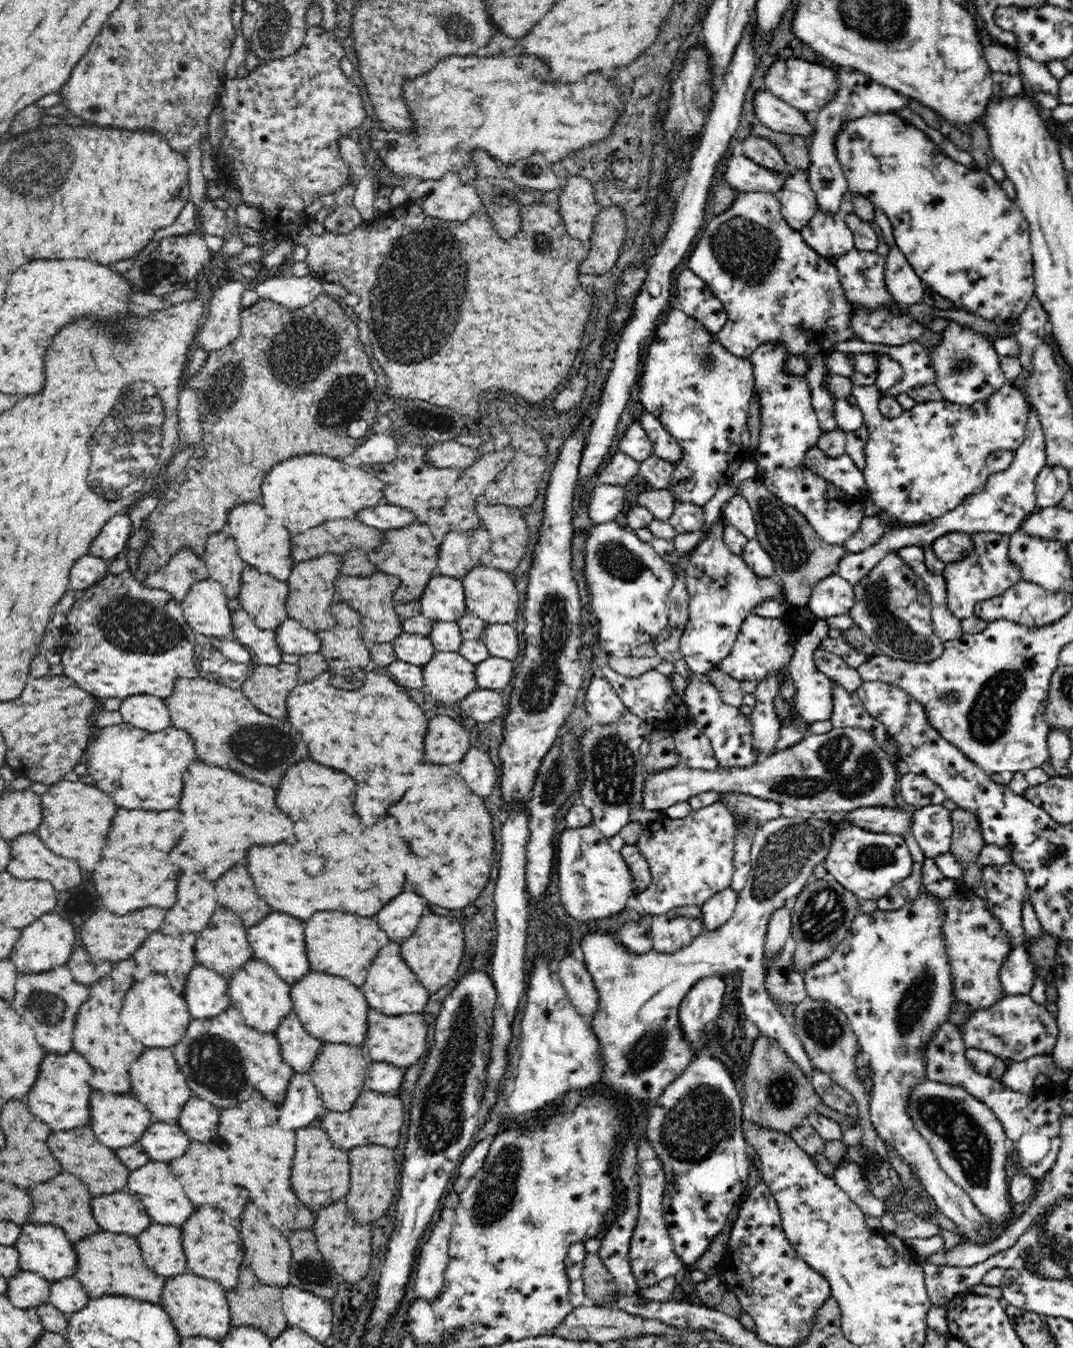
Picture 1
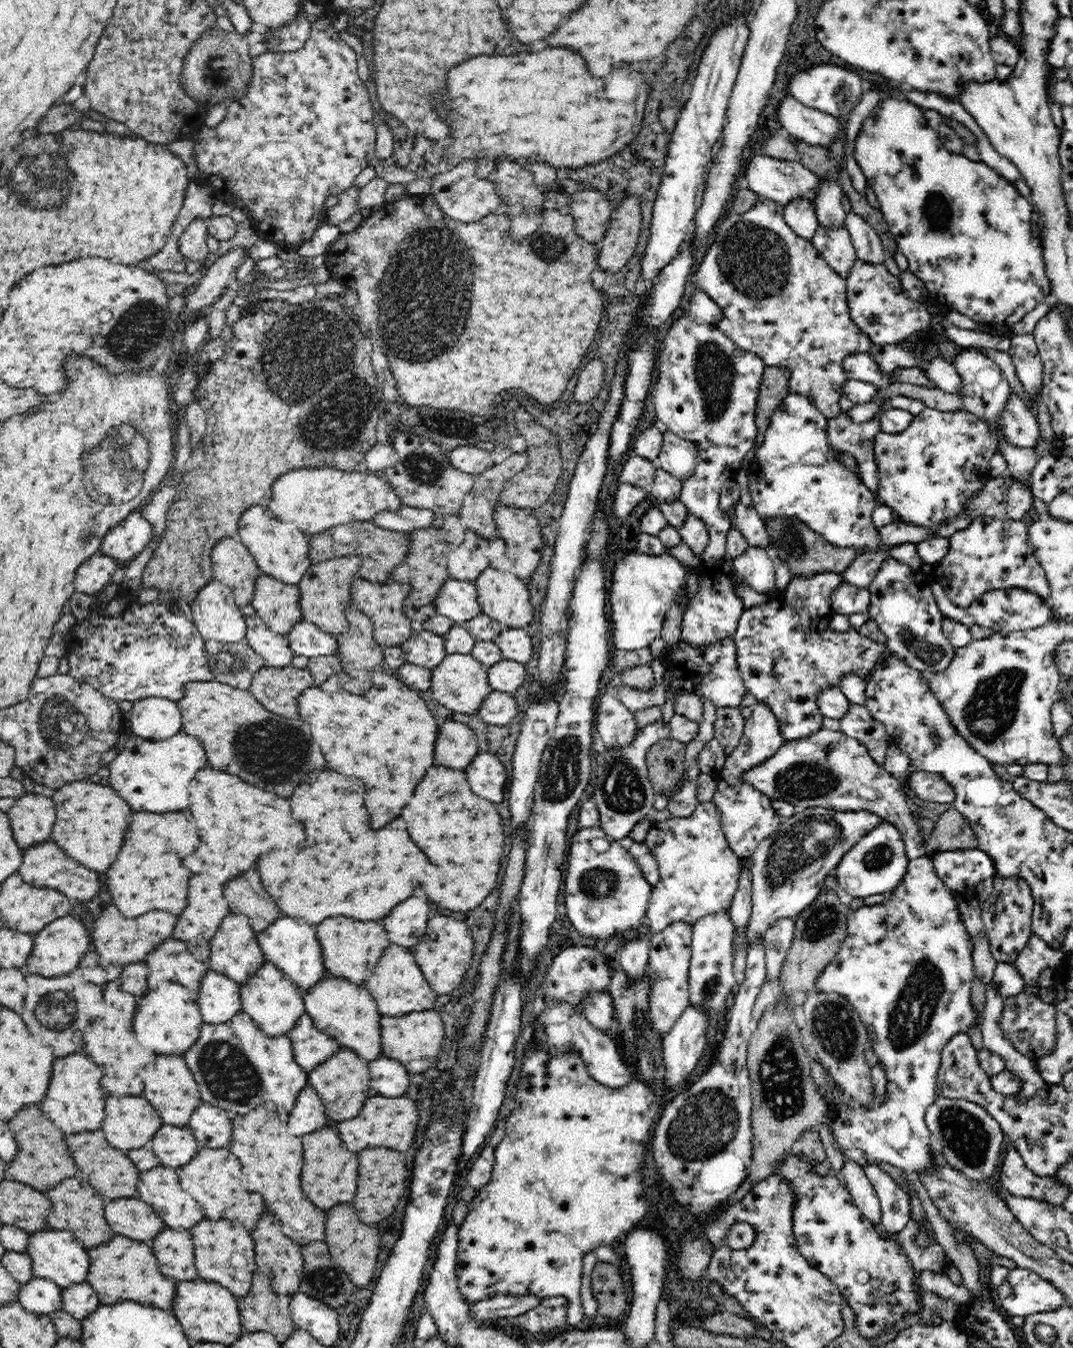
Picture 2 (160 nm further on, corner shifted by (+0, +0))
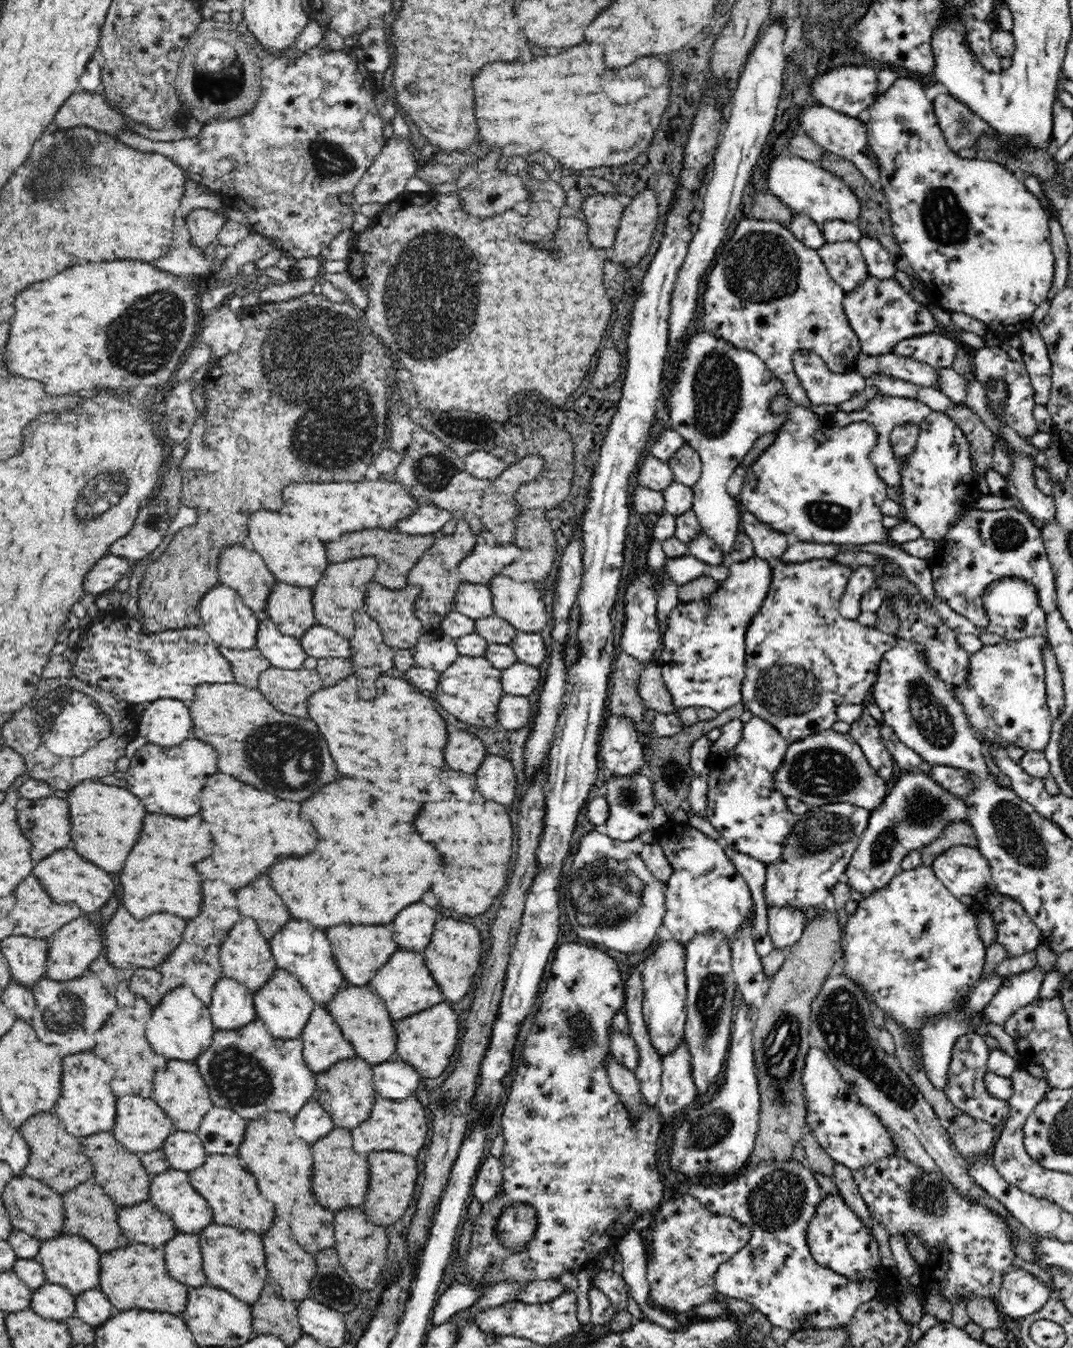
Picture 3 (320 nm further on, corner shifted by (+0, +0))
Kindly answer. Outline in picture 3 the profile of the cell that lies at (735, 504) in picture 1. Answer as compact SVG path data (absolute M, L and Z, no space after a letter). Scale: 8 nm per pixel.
M748 511L741 514L740 531L751 538L755 555L769 562L779 559L789 548L785 533L772 529Z

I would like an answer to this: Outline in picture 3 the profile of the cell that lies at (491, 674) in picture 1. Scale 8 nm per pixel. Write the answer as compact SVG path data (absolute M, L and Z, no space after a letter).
M516 662L499 675L506 695L530 696L540 686L540 670L537 667Z

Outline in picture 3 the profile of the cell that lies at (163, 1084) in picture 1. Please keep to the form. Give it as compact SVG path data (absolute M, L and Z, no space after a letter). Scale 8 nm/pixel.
M174 1060L164 1072L154 1074L154 1100L174 1122L177 1131L197 1133L203 1115L213 1106L206 1083L198 1069L194 1062Z

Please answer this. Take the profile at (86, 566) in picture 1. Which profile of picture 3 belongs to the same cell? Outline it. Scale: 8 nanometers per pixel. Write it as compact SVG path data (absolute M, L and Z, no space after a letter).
M106 555L92 566L84 580L84 592L99 596L113 590L116 583L130 572L130 561L120 556Z

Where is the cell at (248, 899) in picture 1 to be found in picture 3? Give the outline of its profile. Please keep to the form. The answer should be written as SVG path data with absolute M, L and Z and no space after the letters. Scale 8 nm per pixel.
M260 876L254 884L236 892L238 910L244 917L253 918L259 932L270 940L286 922L290 922L290 912L286 910L282 898L272 890L270 878Z

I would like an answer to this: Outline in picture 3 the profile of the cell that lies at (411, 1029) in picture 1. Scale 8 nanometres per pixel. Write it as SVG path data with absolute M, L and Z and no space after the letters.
M448 1002L394 1021L396 1035L395 1053L399 1060L410 1064L422 1078L436 1078L452 1064L452 1056L460 1043L458 1038L459 1016Z

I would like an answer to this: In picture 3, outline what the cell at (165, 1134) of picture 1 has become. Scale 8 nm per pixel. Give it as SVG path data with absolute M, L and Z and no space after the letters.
M175 1130L163 1140L160 1148L170 1168L187 1173L195 1168L200 1168L200 1165L204 1164L206 1156L209 1155L204 1149L202 1139L196 1133L189 1131Z

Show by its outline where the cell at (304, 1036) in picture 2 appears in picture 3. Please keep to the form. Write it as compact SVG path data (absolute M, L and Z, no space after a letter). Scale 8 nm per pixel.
M316 1006L315 1010L310 1013L310 1019L303 1028L302 1035L299 1036L303 1042L303 1061L312 1071L318 1073L332 1067L340 1060L356 1058L357 1055L351 1048L350 1042L346 1041L342 1035L327 1010L322 1006Z

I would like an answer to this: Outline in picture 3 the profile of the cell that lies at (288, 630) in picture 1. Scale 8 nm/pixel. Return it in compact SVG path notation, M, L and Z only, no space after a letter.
M314 624L299 638L302 649L308 657L344 658L352 657L352 648L347 637L343 637L331 628Z

